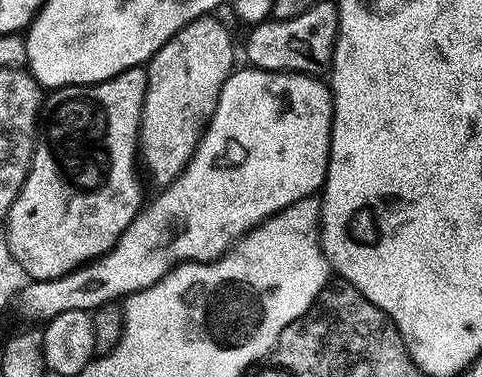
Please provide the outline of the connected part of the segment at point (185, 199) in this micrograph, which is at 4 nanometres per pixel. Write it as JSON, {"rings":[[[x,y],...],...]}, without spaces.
{"rings":[[[239,67],[232,72],[231,78],[221,87],[221,95],[217,103],[217,111],[213,115],[213,119],[207,124],[207,129],[203,132],[203,138],[199,141],[199,145],[195,148],[195,153],[191,157],[191,162],[183,168],[181,176],[162,190],[163,193],[155,202],[140,212],[135,218],[133,224],[119,237],[119,242],[110,249],[108,253],[98,257],[97,260],[79,268],[69,271],[60,277],[54,277],[48,281],[28,280],[27,286],[24,287],[22,293],[17,298],[17,306],[27,317],[32,317],[32,322],[46,323],[52,317],[61,315],[65,311],[94,311],[102,305],[110,305],[118,302],[120,299],[126,299],[131,294],[148,289],[151,285],[165,276],[170,269],[177,265],[184,264],[189,261],[215,261],[222,257],[239,238],[246,235],[250,229],[254,229],[256,225],[272,217],[275,213],[279,213],[285,207],[289,207],[293,203],[297,203],[306,197],[314,197],[322,190],[323,182],[327,179],[327,164],[329,163],[329,151],[331,150],[331,120],[333,119],[333,103],[331,102],[331,90],[326,80],[320,79],[315,75],[306,73],[274,73],[273,71],[265,71],[254,67]]]}

